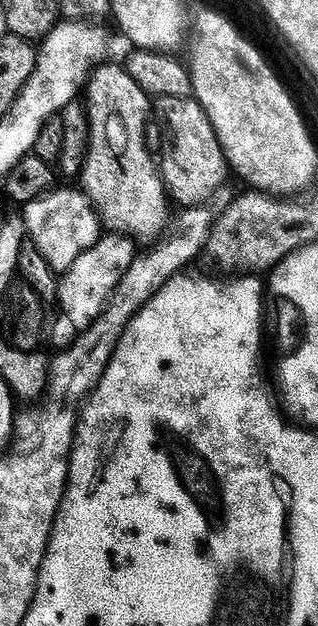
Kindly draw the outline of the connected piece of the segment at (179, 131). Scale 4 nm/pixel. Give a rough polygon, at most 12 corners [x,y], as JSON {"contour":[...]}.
{"contour":[[190,96],[157,97],[172,138],[167,193],[183,209],[209,205],[231,179],[220,138]]}

